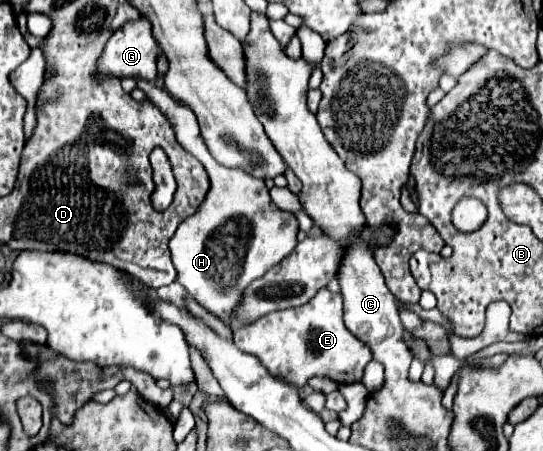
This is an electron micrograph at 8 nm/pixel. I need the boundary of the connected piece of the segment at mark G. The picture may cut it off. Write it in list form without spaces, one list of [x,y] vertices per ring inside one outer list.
[[[140,17],[138,21],[130,21],[124,27],[120,27],[106,43],[102,55],[96,61],[96,73],[94,77],[98,81],[116,77],[116,79],[124,79],[124,77],[132,77],[132,79],[144,79],[144,81],[154,81],[156,79],[156,55],[158,55],[158,45],[152,37],[152,29],[150,23]]]

